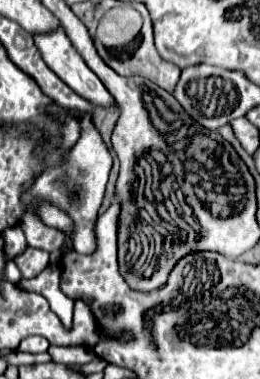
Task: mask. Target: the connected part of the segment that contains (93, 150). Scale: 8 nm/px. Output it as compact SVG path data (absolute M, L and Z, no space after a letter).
M77 111L71 113L75 113L81 123L81 139L77 141L77 147L69 151L69 163L49 163L53 167L47 167L47 171L43 171L41 177L37 177L31 193L41 195L41 199L49 199L51 203L57 203L63 211L67 211L69 217L75 219L75 229L77 229L73 235L75 251L93 253L97 247L93 237L93 223L97 221L99 207L103 203L105 185L111 171L111 153L103 143L99 131L91 123L91 115Z

